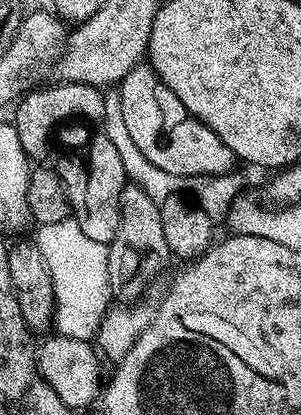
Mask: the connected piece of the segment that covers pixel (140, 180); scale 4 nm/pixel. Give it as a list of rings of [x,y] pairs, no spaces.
[[[109,90],[104,93],[105,98],[105,116],[101,123],[102,133],[109,137],[109,140],[116,145],[117,152],[120,153],[121,162],[125,167],[128,181],[148,192],[154,202],[162,203],[167,198],[176,197],[186,192],[195,202],[200,210],[209,216],[213,224],[221,224],[226,221],[229,205],[233,204],[233,200],[237,195],[244,191],[243,178],[239,174],[240,171],[234,170],[225,174],[214,174],[213,176],[176,176],[171,172],[163,172],[147,161],[142,155],[141,150],[134,143],[128,129],[126,129],[125,118],[121,111],[121,100],[118,91]]]

